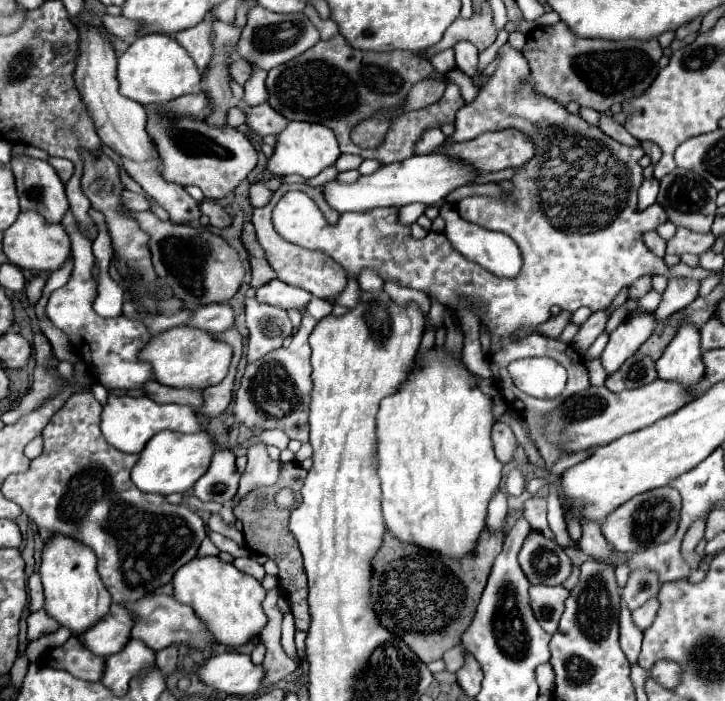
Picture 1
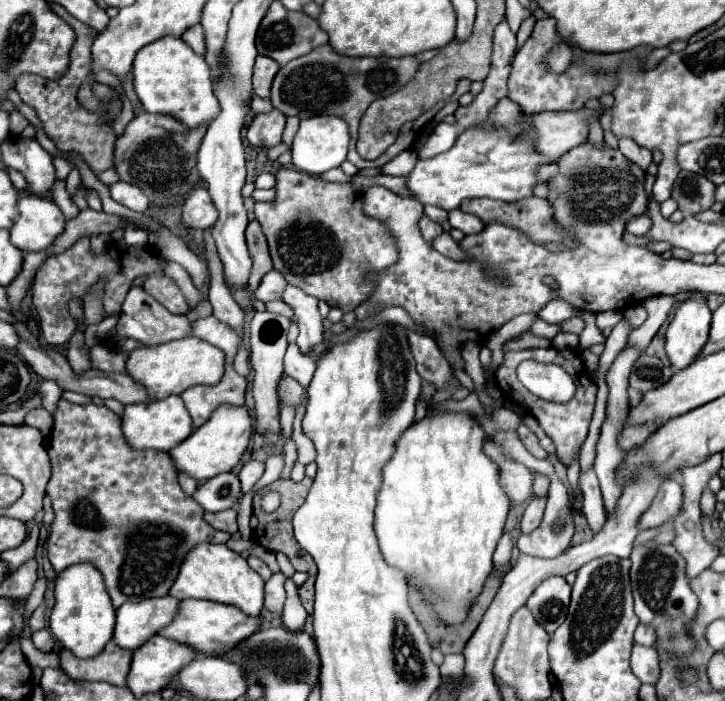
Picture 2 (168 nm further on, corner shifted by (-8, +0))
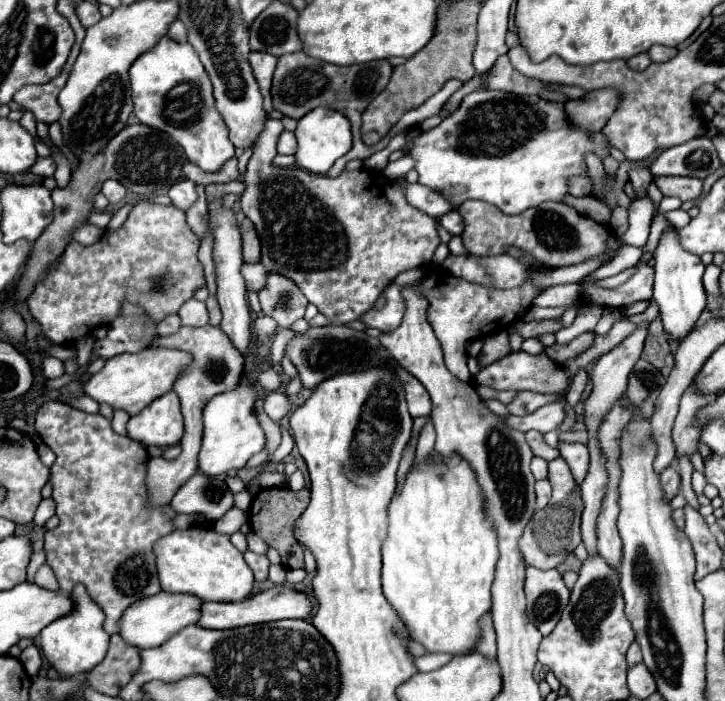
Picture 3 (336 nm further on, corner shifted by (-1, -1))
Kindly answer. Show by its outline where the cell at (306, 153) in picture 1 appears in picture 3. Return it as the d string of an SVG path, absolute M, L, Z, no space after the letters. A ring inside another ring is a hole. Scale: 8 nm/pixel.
M316 107L310 113L306 113L296 127L296 139L298 139L298 151L296 151L296 165L310 171L310 173L328 173L328 169L334 165L336 159L346 155L352 147L352 133L350 133L350 121L340 113L332 111L328 107Z

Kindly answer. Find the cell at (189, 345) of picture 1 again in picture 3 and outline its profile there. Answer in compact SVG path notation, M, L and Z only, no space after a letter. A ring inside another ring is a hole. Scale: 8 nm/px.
M142 349L138 353L122 353L106 361L106 365L90 375L84 383L84 395L92 397L98 403L106 403L112 409L122 409L128 415L140 413L146 405L150 405L160 395L172 391L172 383L176 375L190 363L190 355L176 349Z

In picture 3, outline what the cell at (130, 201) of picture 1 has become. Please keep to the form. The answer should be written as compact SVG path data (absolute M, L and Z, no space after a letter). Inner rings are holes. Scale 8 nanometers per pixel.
M106 181L106 183L102 185L102 195L104 195L112 205L116 205L116 203L120 203L120 201L124 199L126 189L124 189L124 185L120 185L118 181Z

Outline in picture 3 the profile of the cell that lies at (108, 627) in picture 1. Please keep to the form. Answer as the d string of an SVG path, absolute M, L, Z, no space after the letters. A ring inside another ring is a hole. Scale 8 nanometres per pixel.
M160 591L158 595L138 599L124 611L122 621L120 621L120 635L124 641L132 643L134 647L140 649L150 649L158 647L164 641L168 641L172 635L182 631L188 625L194 625L200 619L200 607L204 601L192 593L166 593Z

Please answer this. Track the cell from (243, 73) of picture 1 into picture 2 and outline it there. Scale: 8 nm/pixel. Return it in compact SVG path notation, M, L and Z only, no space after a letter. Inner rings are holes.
M257 56L255 68L253 68L253 90L257 96L269 98L269 88L277 70L279 70L279 64L275 60L267 56Z

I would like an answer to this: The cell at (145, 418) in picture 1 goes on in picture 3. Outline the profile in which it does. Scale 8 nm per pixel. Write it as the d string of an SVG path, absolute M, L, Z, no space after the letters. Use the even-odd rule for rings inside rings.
M174 391L158 397L128 421L128 437L146 445L178 445L182 435L184 417L180 413L180 399Z

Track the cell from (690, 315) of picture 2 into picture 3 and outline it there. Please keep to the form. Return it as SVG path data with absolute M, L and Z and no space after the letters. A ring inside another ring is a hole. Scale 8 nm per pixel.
M668 227L662 237L658 247L654 249L654 269L656 269L656 279L654 279L654 301L660 307L660 317L664 323L664 329L676 337L682 339L690 333L694 323L698 321L700 313L706 307L706 291L702 285L702 275L704 275L704 263L700 261L698 255L686 251L680 241L676 239L676 229Z

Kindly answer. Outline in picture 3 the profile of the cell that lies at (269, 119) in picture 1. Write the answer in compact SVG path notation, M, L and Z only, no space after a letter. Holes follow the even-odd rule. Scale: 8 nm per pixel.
M268 119L266 129L254 143L254 153L248 161L244 175L244 193L240 195L240 207L244 215L254 223L262 241L262 263L266 269L280 275L288 275L302 289L306 299L324 313L330 323L350 323L360 319L372 309L378 295L396 279L398 273L428 265L436 247L440 245L438 221L406 201L404 187L388 179L376 169L344 171L332 179L328 175L314 175L298 171L298 167L280 169L272 163L276 155L276 141L284 131L282 121Z

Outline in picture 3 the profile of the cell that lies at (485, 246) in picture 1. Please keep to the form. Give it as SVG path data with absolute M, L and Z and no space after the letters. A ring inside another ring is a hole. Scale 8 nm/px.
M454 209L454 211L450 211L450 213L446 213L446 215L442 215L440 217L440 225L446 229L446 231L450 231L452 235L460 235L462 231L464 231L464 221L460 219L460 213Z

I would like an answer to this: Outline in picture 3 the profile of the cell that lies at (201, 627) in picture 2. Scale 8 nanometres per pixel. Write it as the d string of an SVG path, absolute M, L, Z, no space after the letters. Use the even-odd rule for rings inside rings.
M276 585L272 589L260 591L256 595L250 595L236 603L204 603L202 605L202 617L198 621L200 627L212 627L212 629L232 629L242 625L256 625L256 623L268 623L278 619L306 619L312 611L310 597L296 589L294 585Z

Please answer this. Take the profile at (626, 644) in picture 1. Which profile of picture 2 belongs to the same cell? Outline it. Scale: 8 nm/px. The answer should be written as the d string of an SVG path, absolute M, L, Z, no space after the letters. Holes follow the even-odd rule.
M633 644L631 652L631 670L633 674L647 684L655 684L659 678L659 658L653 646Z

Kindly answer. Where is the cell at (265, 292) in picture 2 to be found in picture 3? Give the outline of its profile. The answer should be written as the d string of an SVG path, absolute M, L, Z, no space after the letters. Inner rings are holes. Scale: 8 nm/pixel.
M244 263L242 265L242 277L246 281L246 289L248 291L260 291L260 287L264 287L264 275L266 275L266 267L262 263Z

